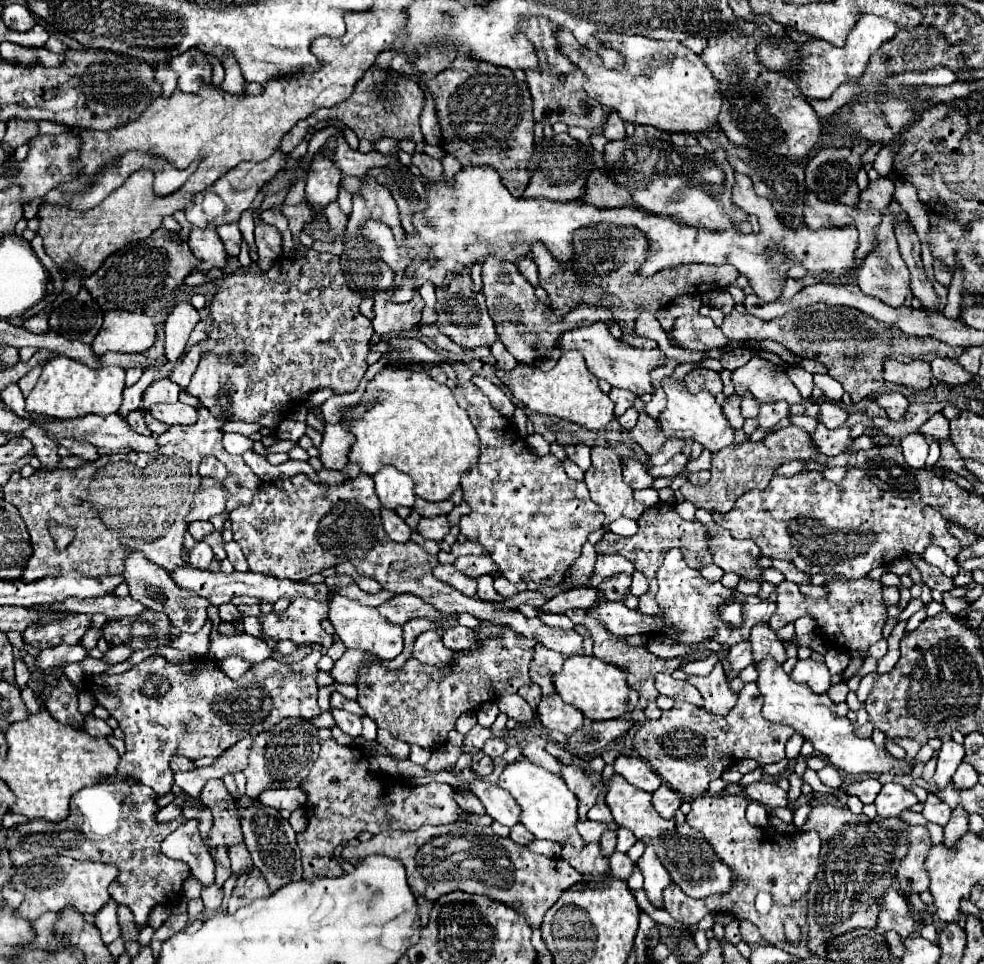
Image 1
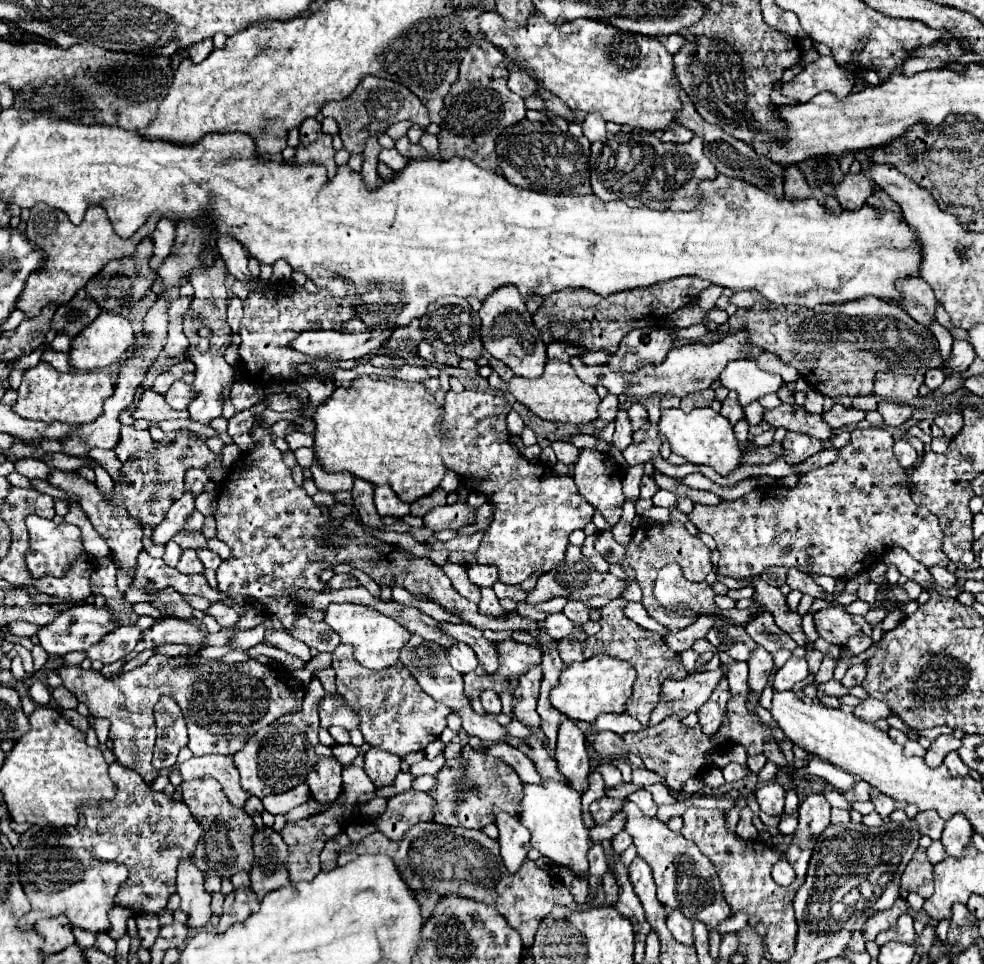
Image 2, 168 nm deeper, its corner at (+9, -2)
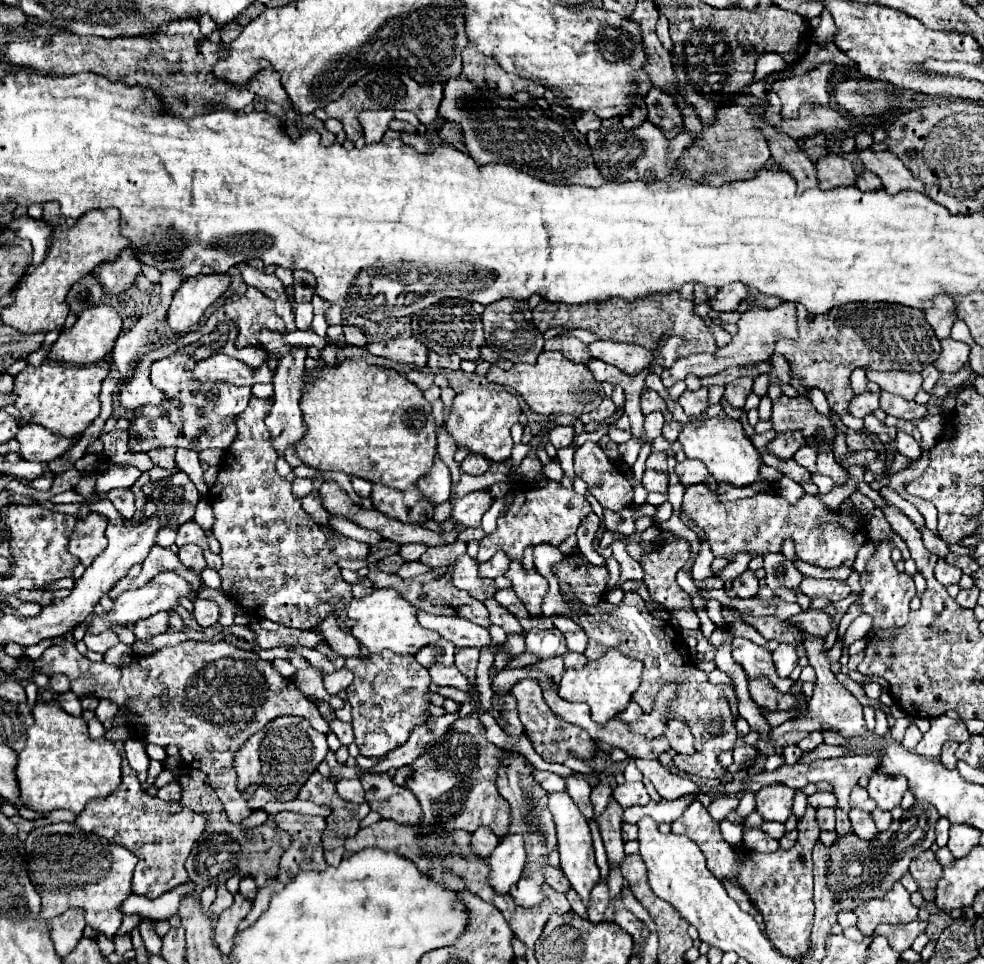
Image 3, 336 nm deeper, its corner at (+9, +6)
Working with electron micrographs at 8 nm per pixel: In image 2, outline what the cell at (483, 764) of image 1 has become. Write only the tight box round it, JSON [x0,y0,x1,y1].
[430,746,522,830]

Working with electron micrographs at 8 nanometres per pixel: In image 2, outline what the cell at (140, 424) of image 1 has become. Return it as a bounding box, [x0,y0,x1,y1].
[114,426,152,462]

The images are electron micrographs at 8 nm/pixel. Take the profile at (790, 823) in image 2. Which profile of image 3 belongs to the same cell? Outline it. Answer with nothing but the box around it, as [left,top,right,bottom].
[760,822,784,840]

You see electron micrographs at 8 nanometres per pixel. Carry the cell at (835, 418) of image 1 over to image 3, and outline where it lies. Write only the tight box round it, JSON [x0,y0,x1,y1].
[850,392,880,418]

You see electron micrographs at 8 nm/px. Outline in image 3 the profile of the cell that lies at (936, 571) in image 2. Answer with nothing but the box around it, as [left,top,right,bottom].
[936,560,962,586]

